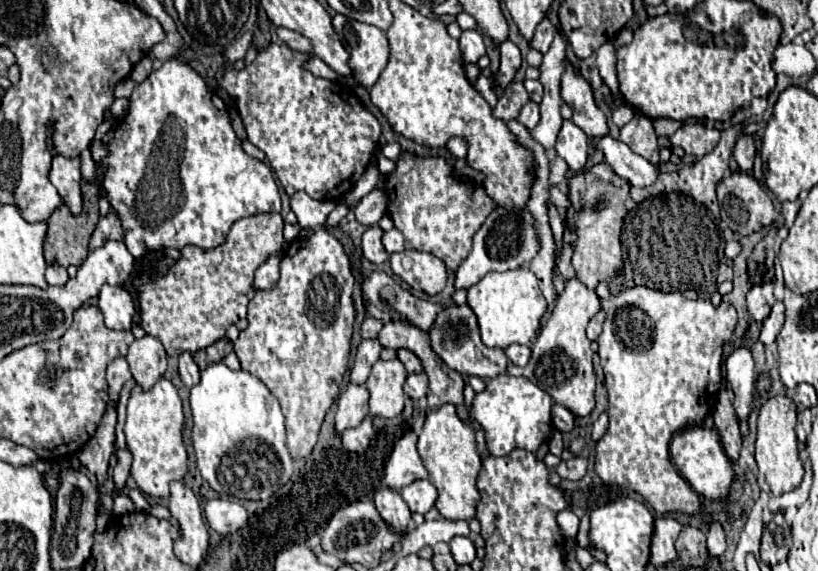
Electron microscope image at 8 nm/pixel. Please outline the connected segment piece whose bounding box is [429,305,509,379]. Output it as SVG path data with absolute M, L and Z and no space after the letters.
M469 305L445 307L443 313L437 317L433 329L429 329L429 337L431 337L433 351L447 363L449 369L453 369L461 375L475 375L481 379L493 379L501 373L507 373L509 357L505 355L503 349L489 349L489 347L481 345L477 319L475 319L475 313L469 309Z

